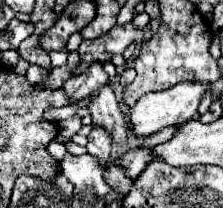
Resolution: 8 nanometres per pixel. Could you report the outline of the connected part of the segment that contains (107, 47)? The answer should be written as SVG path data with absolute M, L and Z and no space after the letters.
M126 24L126 26L114 26L108 34L96 38L96 40L82 40L82 44L78 48L80 62L74 68L72 76L78 76L78 74L86 72L96 62L98 64L110 62L110 58L114 54L122 54L128 44L142 42L142 38L144 38L142 30L128 28L128 24Z

